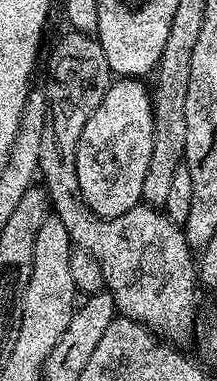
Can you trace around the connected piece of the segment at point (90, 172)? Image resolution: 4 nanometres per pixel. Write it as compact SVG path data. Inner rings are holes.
M121 77L108 87L106 95L102 99L102 103L94 113L91 115L87 125L83 127L78 143L78 183L79 189L82 191L82 197L87 206L102 219L114 219L123 213L127 213L129 209L134 207L135 201L141 199L141 190L143 189L143 177L147 177L147 165L151 161L151 145L153 144L153 101L151 98L151 91L148 86L145 87L140 78L137 77Z

